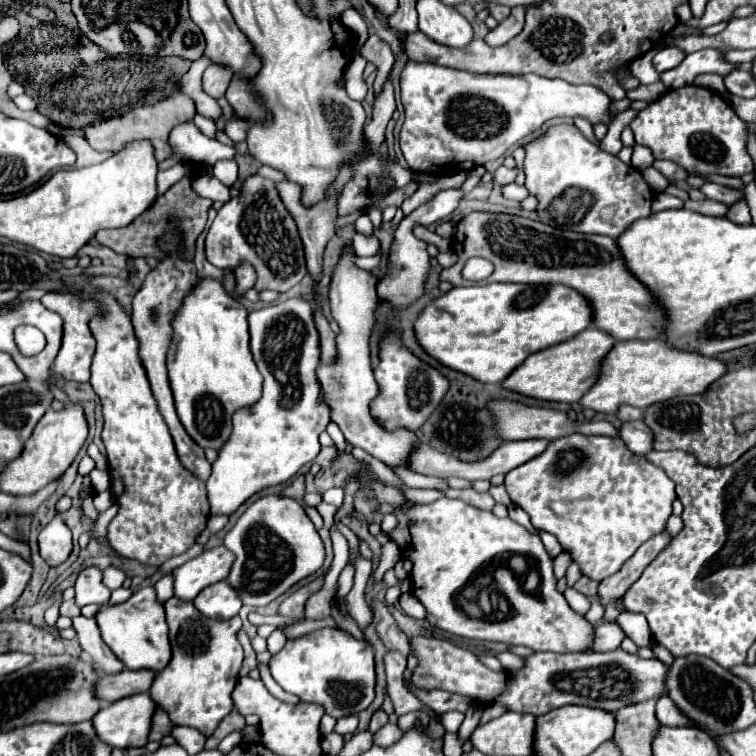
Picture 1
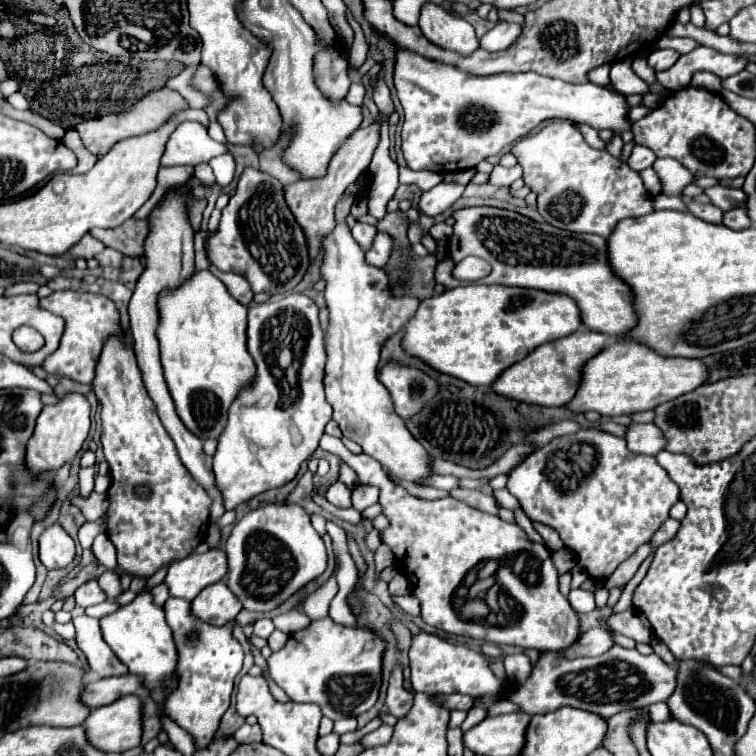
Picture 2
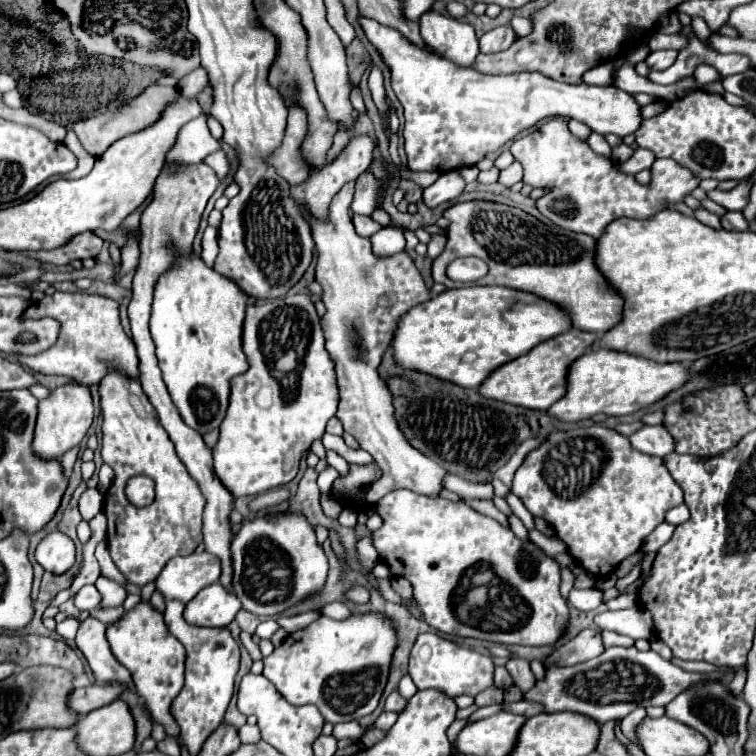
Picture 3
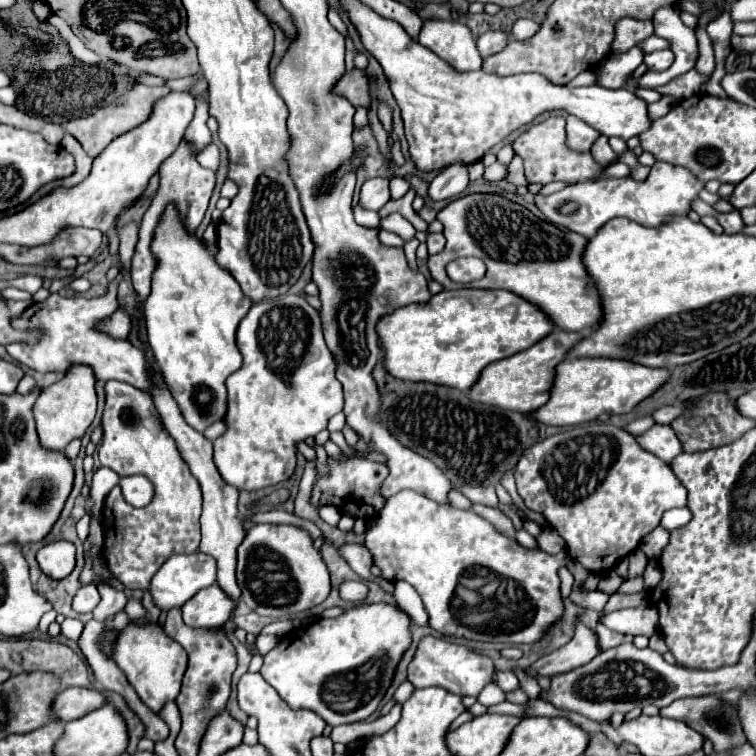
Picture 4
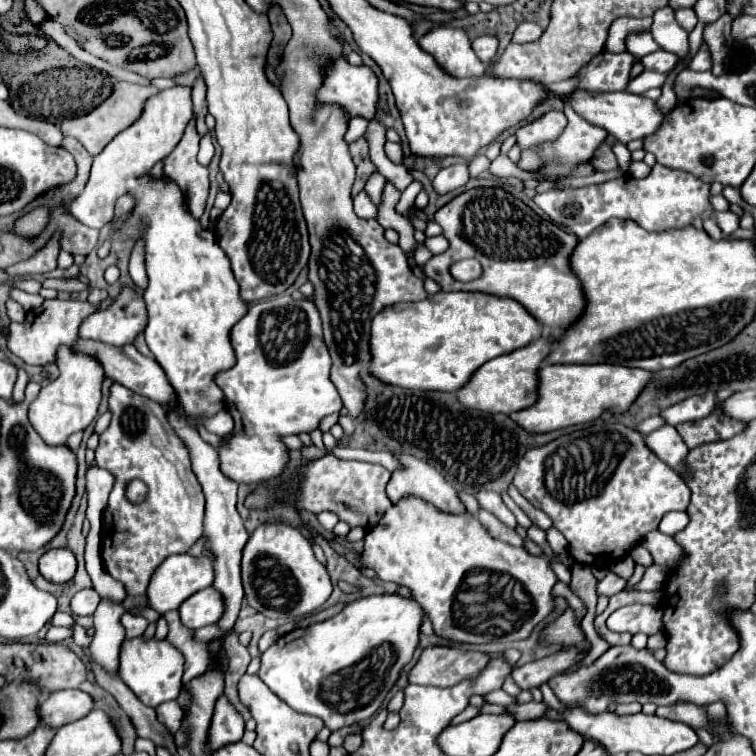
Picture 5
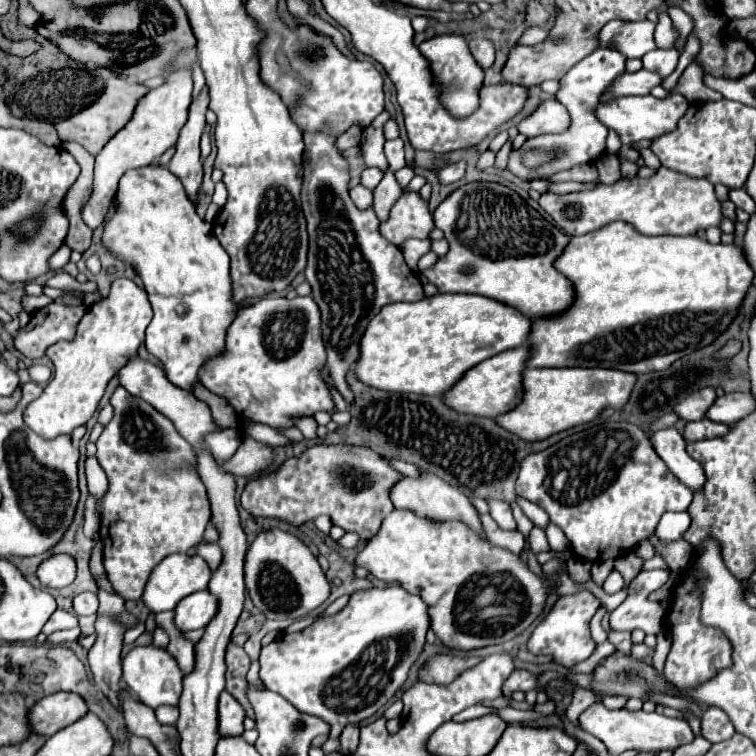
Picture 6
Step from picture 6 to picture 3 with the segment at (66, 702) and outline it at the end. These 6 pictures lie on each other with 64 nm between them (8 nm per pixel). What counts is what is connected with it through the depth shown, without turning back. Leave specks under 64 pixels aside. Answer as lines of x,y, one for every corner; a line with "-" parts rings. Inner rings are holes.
90,684
84,688
74,688
68,698
68,708
74,714
82,716
82,714
88,714
96,708
102,708
102,706
114,702
120,692
124,692
124,686
120,686
120,684
106,684
106,686

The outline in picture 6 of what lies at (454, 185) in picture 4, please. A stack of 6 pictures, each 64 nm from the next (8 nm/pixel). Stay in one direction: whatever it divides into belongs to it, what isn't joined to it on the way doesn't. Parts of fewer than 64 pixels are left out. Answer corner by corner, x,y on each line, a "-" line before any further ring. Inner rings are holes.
460,160
460,162
454,162
450,166
444,166
440,170
440,182
442,184
450,184
450,182
456,182
464,176
464,170
466,170
466,162

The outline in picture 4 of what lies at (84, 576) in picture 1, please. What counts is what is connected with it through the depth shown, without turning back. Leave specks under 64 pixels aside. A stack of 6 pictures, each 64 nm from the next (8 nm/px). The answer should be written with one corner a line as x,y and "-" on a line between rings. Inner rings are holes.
86,584
76,592
76,596
72,600
72,608
78,614
88,614
88,612
92,612
96,608
98,602
100,602
100,594
98,594
96,586
94,584

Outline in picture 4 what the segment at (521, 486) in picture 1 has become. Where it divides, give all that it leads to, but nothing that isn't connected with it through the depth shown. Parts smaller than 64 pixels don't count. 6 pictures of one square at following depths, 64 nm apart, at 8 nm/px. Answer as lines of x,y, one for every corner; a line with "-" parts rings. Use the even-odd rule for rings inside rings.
602,422
582,424
530,446
522,454
514,478
526,506
544,514
550,526
566,540
568,554
592,572
610,570
620,558
640,546
642,538
660,524
666,510
682,508
688,502
688,492
668,464
660,462
654,454
648,454
636,442
636,436
624,428

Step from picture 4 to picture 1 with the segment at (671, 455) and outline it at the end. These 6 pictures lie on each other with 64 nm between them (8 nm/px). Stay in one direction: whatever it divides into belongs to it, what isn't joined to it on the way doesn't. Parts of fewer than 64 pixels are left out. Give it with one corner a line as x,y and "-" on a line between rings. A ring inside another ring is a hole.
624,422
620,438
634,454
648,454
652,450
652,430
648,430
644,422

